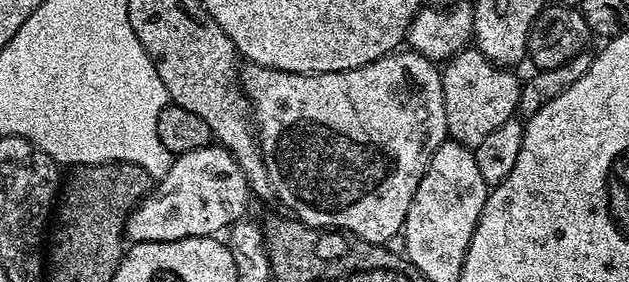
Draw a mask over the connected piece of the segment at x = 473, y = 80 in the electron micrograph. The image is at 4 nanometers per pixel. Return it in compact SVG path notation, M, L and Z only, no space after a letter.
M466 48L458 54L453 55L444 63L441 70L441 83L443 84L443 104L447 112L447 135L452 141L458 142L461 146L475 148L483 144L483 139L495 132L499 124L507 124L509 118L518 113L521 105L522 79L513 75L512 69L497 66L487 56L483 56L476 48Z

